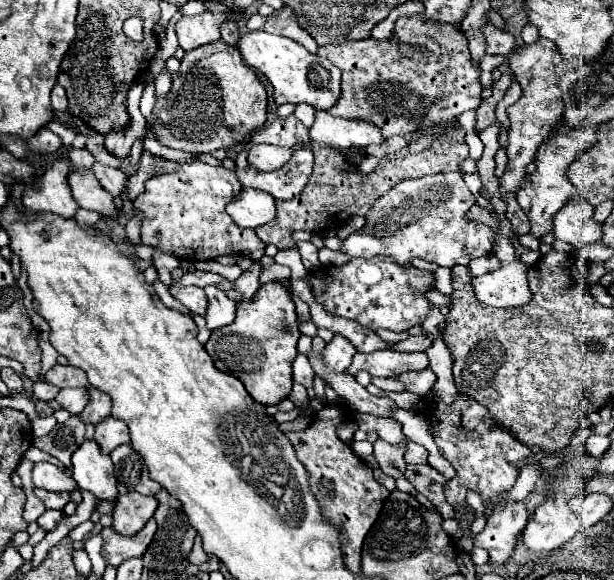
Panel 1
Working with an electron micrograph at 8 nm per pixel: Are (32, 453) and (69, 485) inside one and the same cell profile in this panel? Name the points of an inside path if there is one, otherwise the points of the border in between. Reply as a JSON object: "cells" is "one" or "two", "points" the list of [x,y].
{"cells":"two","points":[[34,464],[39,462],[49,462],[50,464],[55,464],[56,466],[59,466],[59,468],[61,468],[62,470],[66,469]]}

